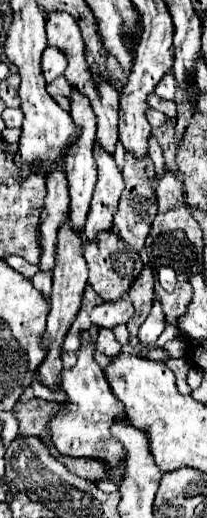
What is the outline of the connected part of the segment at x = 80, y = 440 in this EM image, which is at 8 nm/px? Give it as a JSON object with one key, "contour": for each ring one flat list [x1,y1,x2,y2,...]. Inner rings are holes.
{"contour":[[97,331,89,333,89,339,79,339,81,347,77,351,77,365,73,369,65,369,61,373,61,389,67,393,67,403,65,411,51,419,51,435,55,447,61,451,61,455,71,455,71,457,95,457,95,459,105,459,111,469,113,469,113,479,121,479,123,475,123,459,125,459,125,449,121,443,111,435,109,427,115,421,115,417,123,415,121,401,115,399,105,371,95,363,93,353,95,353,95,341,97,341]]}

